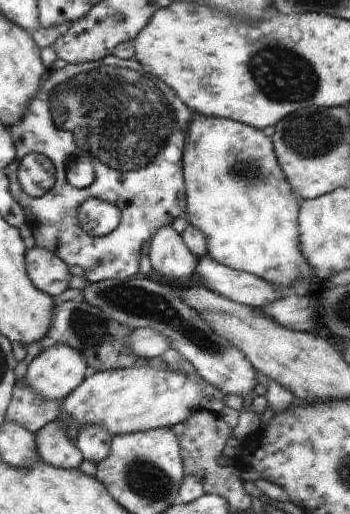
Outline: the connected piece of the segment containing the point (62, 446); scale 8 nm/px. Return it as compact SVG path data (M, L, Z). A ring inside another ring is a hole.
M57 419L42 427L36 437L37 453L41 460L61 469L78 469L85 457L67 437L66 423Z

